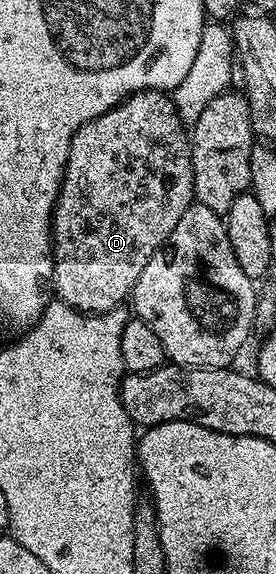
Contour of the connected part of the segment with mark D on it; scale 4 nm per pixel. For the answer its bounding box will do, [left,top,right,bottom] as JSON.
[53,92,194,312]

